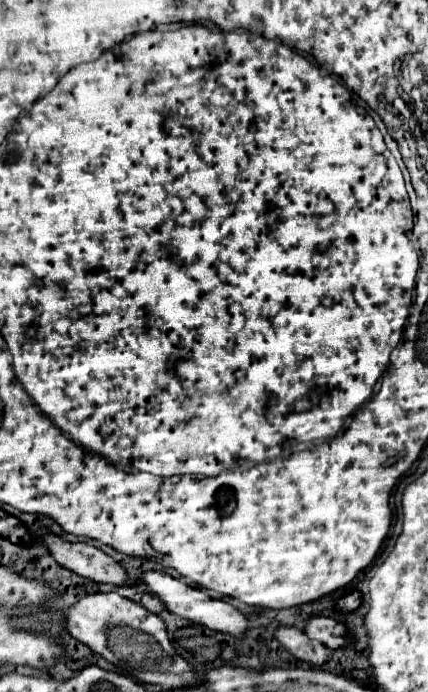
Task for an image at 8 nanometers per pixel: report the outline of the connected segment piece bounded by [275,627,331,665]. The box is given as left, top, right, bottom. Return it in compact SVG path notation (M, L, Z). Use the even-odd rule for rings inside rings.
M279 627L275 637L287 651L291 651L301 661L307 661L313 665L323 665L329 661L331 651L323 643L309 639L299 627Z

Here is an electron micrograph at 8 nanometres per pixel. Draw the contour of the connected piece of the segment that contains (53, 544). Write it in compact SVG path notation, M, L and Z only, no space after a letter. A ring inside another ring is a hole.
M45 535L45 545L49 547L51 555L57 559L59 565L67 567L69 571L91 579L95 583L109 583L109 585L137 585L139 593L151 593L153 591L143 585L143 581L131 581L127 577L127 571L109 555L105 555L101 549L87 545L87 543L69 543L63 537Z

